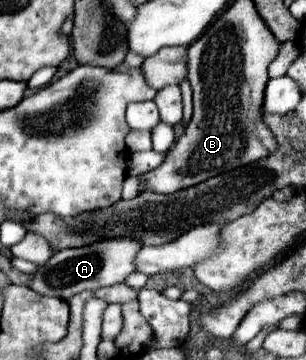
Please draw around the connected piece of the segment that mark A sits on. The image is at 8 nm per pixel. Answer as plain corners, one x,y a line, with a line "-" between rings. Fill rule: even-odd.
120,238
120,240
102,240
84,248
72,248
72,250
60,250
50,256
46,264
40,264
36,268
28,284
30,290
42,294
42,296
54,296
60,300
68,300
78,292
84,290
98,290
106,288
118,282
124,282
128,274
134,272
134,256
140,250
138,242
132,238

